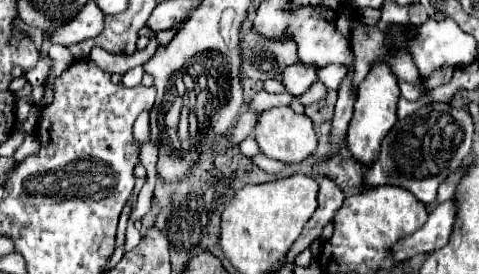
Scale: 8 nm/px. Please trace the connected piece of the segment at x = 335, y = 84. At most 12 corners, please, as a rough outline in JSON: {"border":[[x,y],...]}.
{"border":[[344,65],[320,67],[320,81],[328,89],[340,89]]}

